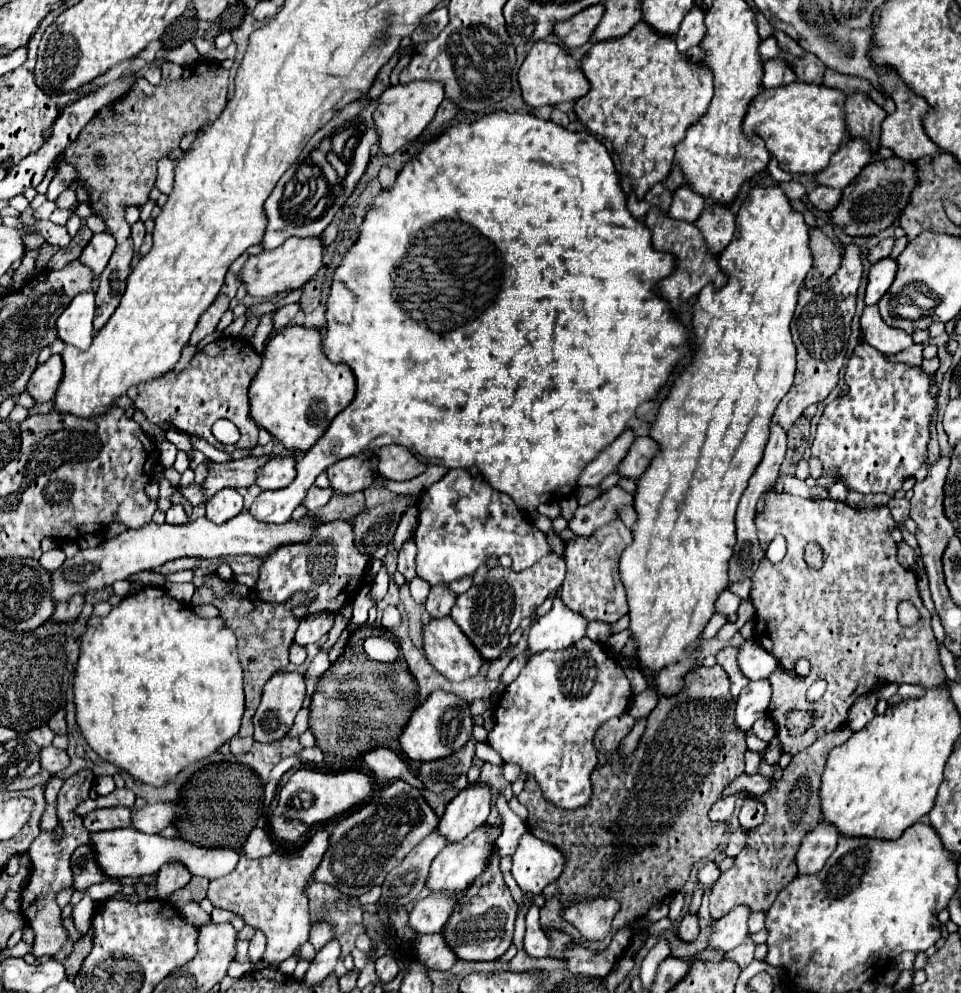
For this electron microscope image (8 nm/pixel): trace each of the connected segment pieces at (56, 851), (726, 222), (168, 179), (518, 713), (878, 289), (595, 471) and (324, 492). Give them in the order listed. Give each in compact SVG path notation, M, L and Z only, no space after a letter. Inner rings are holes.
M78 771L70 779L64 781L58 797L56 797L56 815L58 815L58 827L62 827L62 837L56 839L56 829L40 833L30 845L30 861L32 861L32 871L26 889L22 891L22 905L20 911L26 917L28 925L36 933L36 941L32 945L32 955L34 957L54 957L64 943L68 941L68 931L64 929L64 917L62 911L56 903L56 895L62 889L72 887L72 869L70 869L70 857L76 847L88 841L90 831L84 829L84 819L76 815L76 807L88 799L88 791L94 785L94 775L88 771Z
M708 203L698 221L694 223L702 231L708 249L716 255L722 253L722 249L732 241L734 229L736 229L736 215L728 205L720 203Z
M160 159L158 161L158 179L156 179L156 187L162 191L162 193L170 193L172 191L172 185L174 185L174 169L176 169L176 159Z
M584 637L562 651L532 655L496 707L490 747L504 763L520 765L534 777L546 801L560 809L580 809L592 797L590 775L598 765L594 735L600 725L626 711L630 681L620 663L598 641Z
M886 257L872 265L868 273L868 287L866 287L866 305L874 305L882 299L882 295L890 289L892 277L896 275L896 259Z
M626 429L612 445L608 445L592 463L586 465L586 469L578 479L578 485L598 487L610 473L618 471L618 465L626 457L634 439L636 439L636 433L632 429Z
M312 485L312 487L308 489L308 493L306 493L306 499L302 501L302 505L306 505L310 511L316 511L316 509L324 507L324 505L330 501L332 493L334 493L334 491L332 491L330 487L326 487L326 489L320 489L320 487Z

